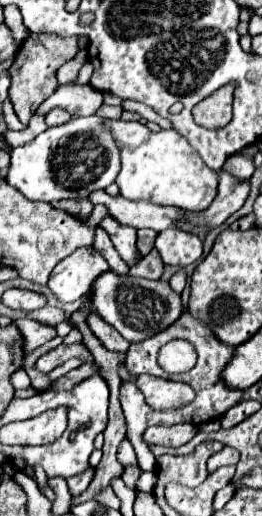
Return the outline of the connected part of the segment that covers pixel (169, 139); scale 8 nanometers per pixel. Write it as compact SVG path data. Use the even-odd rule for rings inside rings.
M105 120L121 150L121 172L115 184L123 198L147 200L161 206L179 206L183 210L205 210L217 194L217 174L205 166L199 154L175 130L151 132L139 122Z

